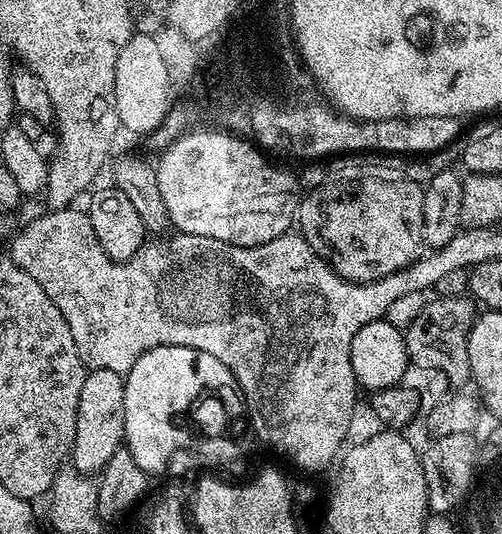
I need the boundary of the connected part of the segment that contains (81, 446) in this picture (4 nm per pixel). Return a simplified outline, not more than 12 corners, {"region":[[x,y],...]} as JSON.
{"region":[[88,370],[70,462],[99,475],[121,449],[125,375]]}

